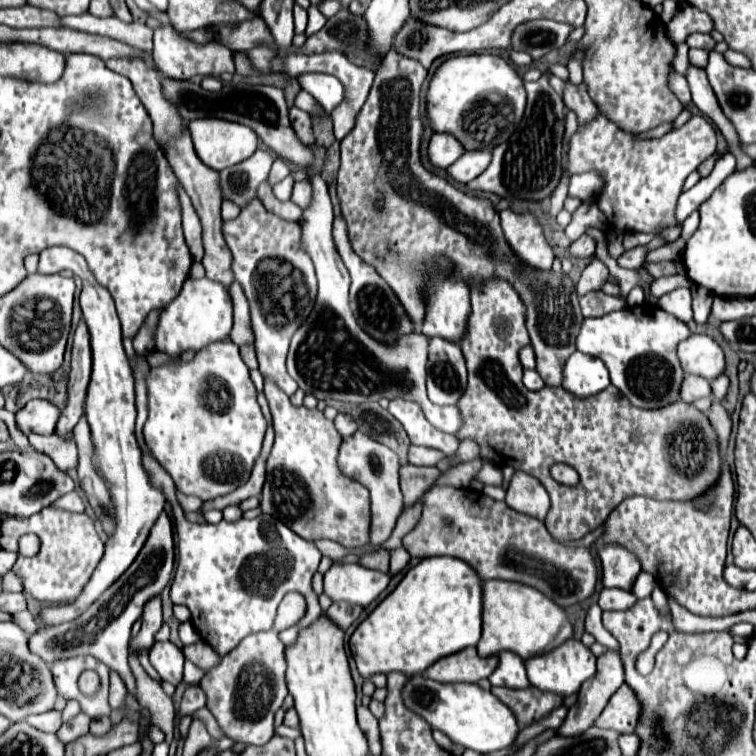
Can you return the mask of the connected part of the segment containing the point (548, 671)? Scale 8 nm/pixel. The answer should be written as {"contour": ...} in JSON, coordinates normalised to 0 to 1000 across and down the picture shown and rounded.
{"contour":[[[753,844],[753,849],[745,849],[742,854],[737,854],[737,860],[729,860],[726,865],[713,865],[710,870],[700,870],[694,881],[697,881],[697,897],[705,907],[753,921],[763,915],[769,905],[787,892],[787,868],[776,854],[771,854],[769,847]]]}

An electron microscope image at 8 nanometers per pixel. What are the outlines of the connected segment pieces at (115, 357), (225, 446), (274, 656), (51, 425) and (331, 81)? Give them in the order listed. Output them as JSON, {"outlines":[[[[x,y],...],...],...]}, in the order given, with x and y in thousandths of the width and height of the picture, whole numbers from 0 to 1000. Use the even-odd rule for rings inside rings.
{"outlines":[[[[70,325],[52,336],[54,362],[73,362],[81,357],[94,357],[110,370],[107,410],[110,410],[110,421],[120,439],[120,463],[123,463],[123,492],[120,492],[112,537],[115,537],[115,556],[120,563],[120,579],[128,595],[128,608],[131,608],[134,624],[139,627],[139,638],[147,648],[147,659],[152,664],[155,698],[152,698],[152,706],[142,714],[139,735],[128,746],[107,788],[94,799],[57,802],[52,807],[52,817],[60,828],[78,828],[110,812],[110,807],[123,794],[128,794],[128,788],[139,778],[144,778],[173,749],[173,743],[181,738],[184,728],[189,725],[202,690],[210,685],[213,675],[218,672],[218,656],[197,640],[197,630],[192,627],[187,616],[187,595],[179,582],[179,553],[181,553],[179,511],[176,511],[176,495],[171,487],[171,476],[160,455],[160,429],[157,429],[151,397],[144,384],[136,381],[131,373],[126,373],[112,341],[104,333],[94,328]]],[[[284,452],[263,463],[253,479],[231,479],[202,487],[194,500],[194,513],[197,553],[189,563],[189,579],[208,611],[226,627],[239,653],[282,661],[308,651],[329,635],[332,619],[345,598],[353,558],[340,534],[340,519],[329,500],[329,487],[319,476],[313,455]]],[[[364,833],[340,836],[321,844],[313,857],[298,865],[284,884],[279,884],[263,902],[274,918],[274,937],[290,955],[298,974],[313,979],[316,984],[348,987],[358,979],[361,944],[372,937],[380,907],[377,907],[377,865],[374,849],[366,844]]],[[[41,529],[41,532],[36,532],[33,540],[28,540],[20,548],[20,558],[22,558],[22,566],[33,577],[38,577],[41,571],[46,571],[46,574],[70,574],[73,563],[75,563],[75,556],[78,556],[78,548],[81,548],[81,542],[73,540],[65,529]]],[[[414,95],[414,98],[396,98],[393,106],[398,116],[411,127],[417,127],[433,148],[438,148],[454,132],[454,111],[443,101]]]]}

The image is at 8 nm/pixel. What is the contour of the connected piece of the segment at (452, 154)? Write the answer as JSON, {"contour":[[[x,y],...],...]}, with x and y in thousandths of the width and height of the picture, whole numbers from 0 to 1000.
{"contour":[[[573,177],[567,188],[567,198],[565,198],[567,214],[578,222],[597,220],[612,201],[615,196],[597,177]]]}

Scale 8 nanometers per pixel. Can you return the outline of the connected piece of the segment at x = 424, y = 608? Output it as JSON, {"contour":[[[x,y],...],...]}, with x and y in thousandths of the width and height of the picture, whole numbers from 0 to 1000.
{"contour":[[[599,735],[560,738],[552,749],[541,751],[525,778],[472,828],[462,847],[462,857],[472,886],[480,897],[493,892],[530,889],[536,894],[557,892],[578,870],[602,865],[618,854],[628,854],[636,841],[636,765],[612,741]]]}

